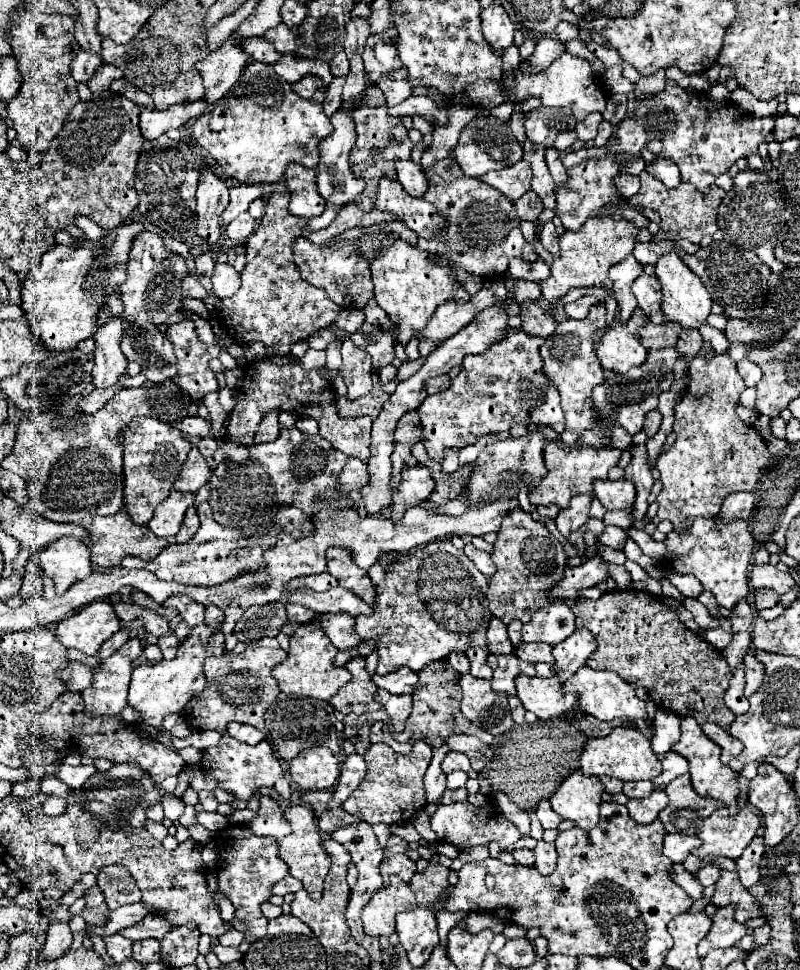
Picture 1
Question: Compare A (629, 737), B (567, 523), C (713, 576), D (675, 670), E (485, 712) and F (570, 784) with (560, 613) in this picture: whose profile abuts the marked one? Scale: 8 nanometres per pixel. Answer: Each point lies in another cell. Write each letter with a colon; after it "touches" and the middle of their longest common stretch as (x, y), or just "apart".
A: apart
B: apart
C: apart
D: touches (574, 618)
E: apart
F: apart

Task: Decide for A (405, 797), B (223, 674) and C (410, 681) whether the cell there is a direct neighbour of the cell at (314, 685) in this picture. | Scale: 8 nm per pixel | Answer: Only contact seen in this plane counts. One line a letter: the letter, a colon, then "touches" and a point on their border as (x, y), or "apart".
A: apart
B: touches (273, 669)
C: apart

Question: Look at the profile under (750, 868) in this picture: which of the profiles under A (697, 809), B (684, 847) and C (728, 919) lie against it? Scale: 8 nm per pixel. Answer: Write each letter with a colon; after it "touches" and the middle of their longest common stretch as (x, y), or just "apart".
A: apart
B: apart
C: apart

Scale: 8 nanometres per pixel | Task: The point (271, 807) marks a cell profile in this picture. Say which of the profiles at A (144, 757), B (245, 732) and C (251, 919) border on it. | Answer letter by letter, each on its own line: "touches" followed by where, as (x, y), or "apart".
A: apart
B: apart
C: touches (260, 834)

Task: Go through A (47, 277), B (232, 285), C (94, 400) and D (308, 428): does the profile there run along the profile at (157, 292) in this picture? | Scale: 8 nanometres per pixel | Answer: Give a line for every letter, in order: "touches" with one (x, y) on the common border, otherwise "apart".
A: touches (127, 259)
B: apart
C: apart
D: apart

